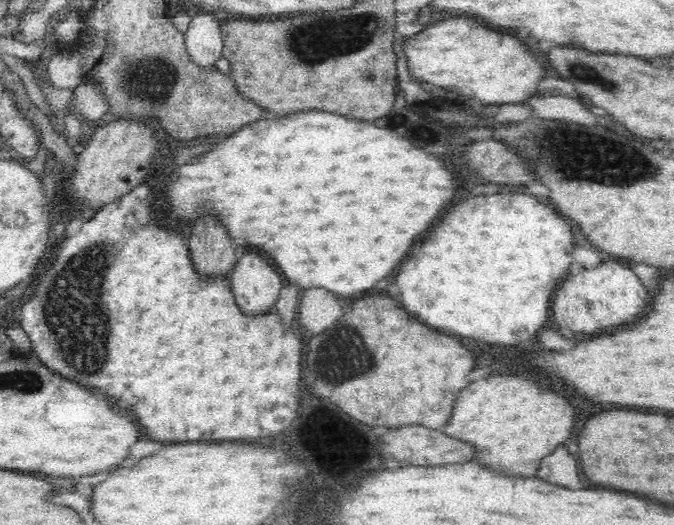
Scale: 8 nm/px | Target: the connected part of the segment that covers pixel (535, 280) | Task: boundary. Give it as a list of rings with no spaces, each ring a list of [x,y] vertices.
[[[530,194],[474,196],[454,204],[400,266],[396,284],[400,286],[402,304],[408,312],[418,314],[424,324],[428,322],[434,328],[446,328],[486,344],[516,346],[534,338],[546,326],[552,292],[572,266],[572,236],[572,226],[563,216]]]

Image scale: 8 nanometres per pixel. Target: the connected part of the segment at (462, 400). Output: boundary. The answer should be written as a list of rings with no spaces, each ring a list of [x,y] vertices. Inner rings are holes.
[[[498,374],[475,380],[463,388],[455,400],[452,416],[438,431],[458,440],[476,445],[476,462],[506,473],[507,476],[534,476],[540,460],[564,444],[576,426],[576,410],[566,396],[548,386],[540,386],[538,380],[528,374]]]

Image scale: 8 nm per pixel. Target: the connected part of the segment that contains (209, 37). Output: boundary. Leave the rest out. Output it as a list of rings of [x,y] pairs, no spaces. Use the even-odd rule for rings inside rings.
[[[198,14],[191,18],[188,31],[185,33],[185,47],[190,60],[202,69],[215,69],[223,52],[223,38],[220,31],[220,17],[212,14]]]

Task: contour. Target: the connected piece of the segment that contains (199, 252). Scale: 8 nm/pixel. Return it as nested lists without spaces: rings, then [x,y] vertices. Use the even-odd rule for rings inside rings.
[[[204,216],[190,236],[194,268],[202,276],[228,274],[236,262],[236,244],[216,216]]]

